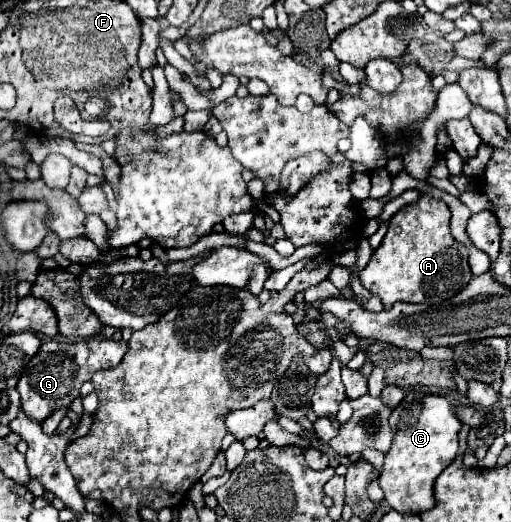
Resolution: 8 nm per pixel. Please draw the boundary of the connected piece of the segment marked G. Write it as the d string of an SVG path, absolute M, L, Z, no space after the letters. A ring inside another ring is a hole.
M44 338L38 354L28 362L26 372L20 376L16 390L20 392L22 410L32 418L42 422L56 408L70 404L80 396L80 386L94 376L94 372L104 368L114 368L126 354L128 346L124 340L104 340L104 338L88 338L78 342Z

